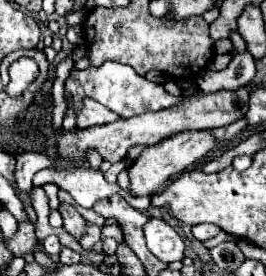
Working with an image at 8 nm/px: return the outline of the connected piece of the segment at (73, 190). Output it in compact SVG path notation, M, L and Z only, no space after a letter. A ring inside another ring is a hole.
M88 165L68 167L64 171L52 171L51 168L43 169L35 174L33 186L43 186L48 181L56 183L60 189L66 189L76 199L76 203L82 207L92 207L96 201L100 201L112 193L120 193L132 207L142 212L147 212L147 208L151 204L150 197L132 197L119 185L110 185L104 179L102 171L96 171Z

